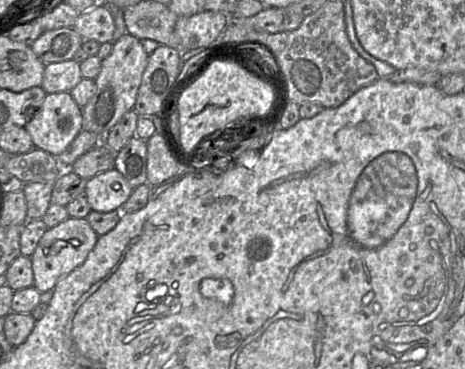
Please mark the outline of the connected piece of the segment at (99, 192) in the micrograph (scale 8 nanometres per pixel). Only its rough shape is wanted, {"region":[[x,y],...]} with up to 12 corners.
{"region":[[111,168],[88,179],[93,211],[121,211],[133,190]]}

